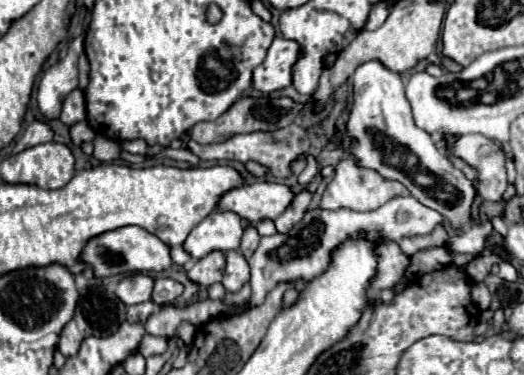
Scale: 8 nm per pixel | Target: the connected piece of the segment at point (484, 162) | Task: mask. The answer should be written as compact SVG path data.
M463 135L455 145L449 147L449 151L477 169L477 181L481 183L477 187L477 191L483 199L487 199L487 201L499 201L501 199L501 195L507 187L507 173L505 173L505 155L503 155L503 149L499 143L487 139L485 135L469 135L469 137Z

